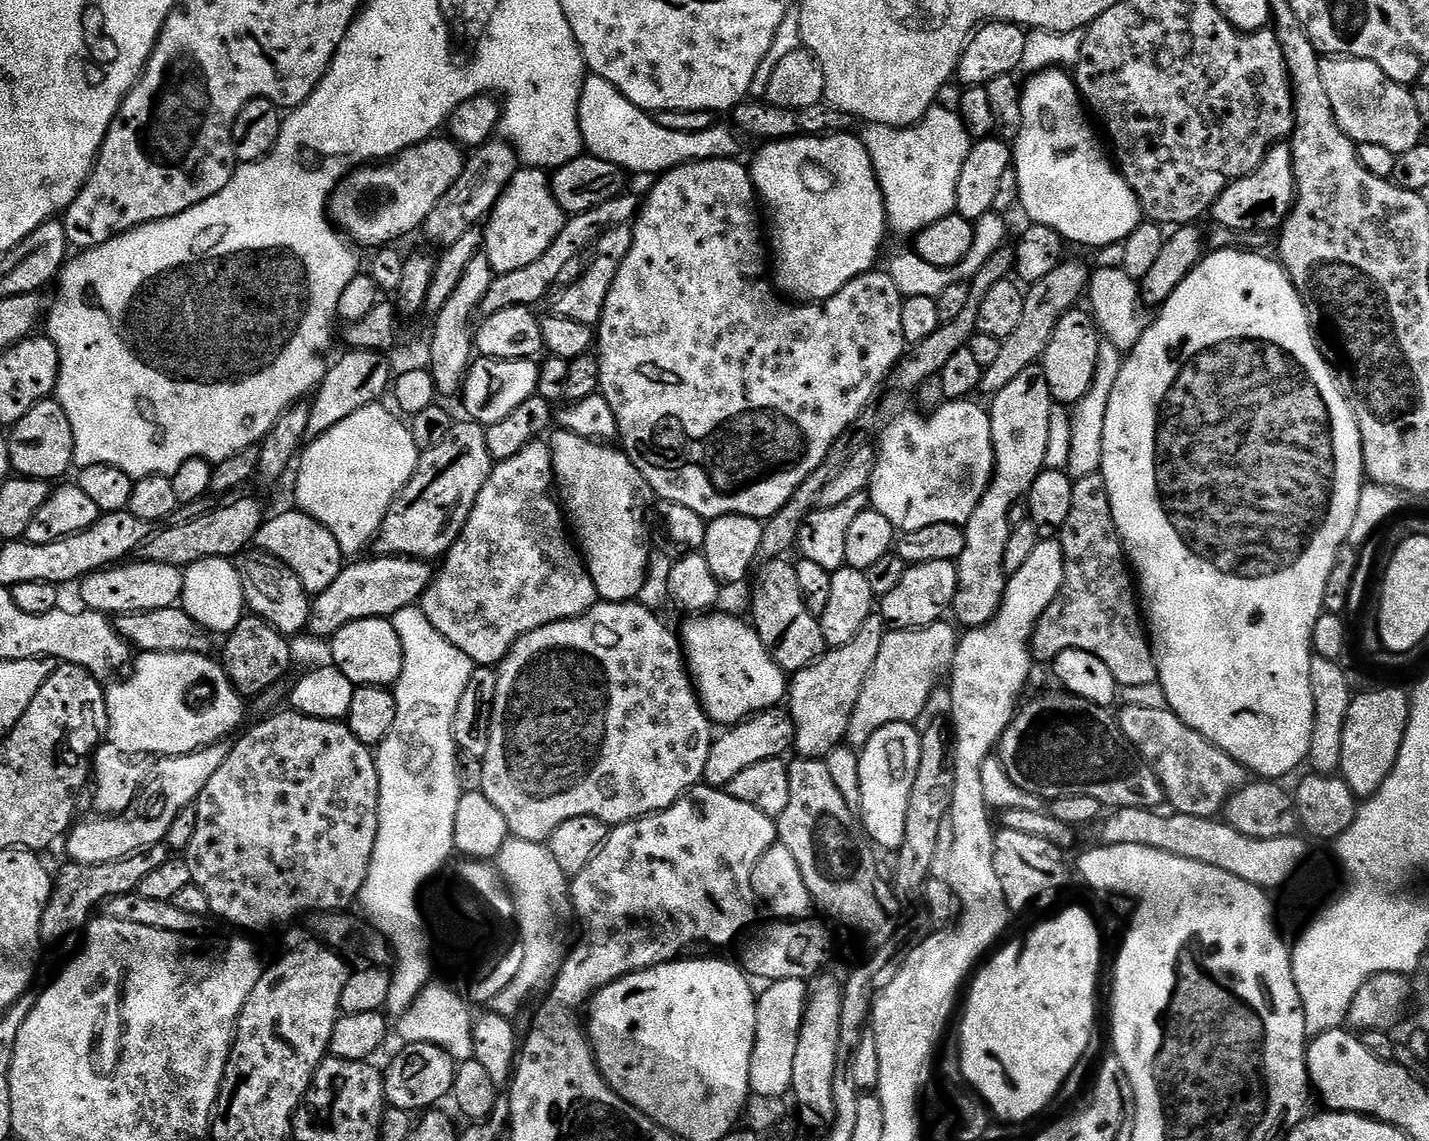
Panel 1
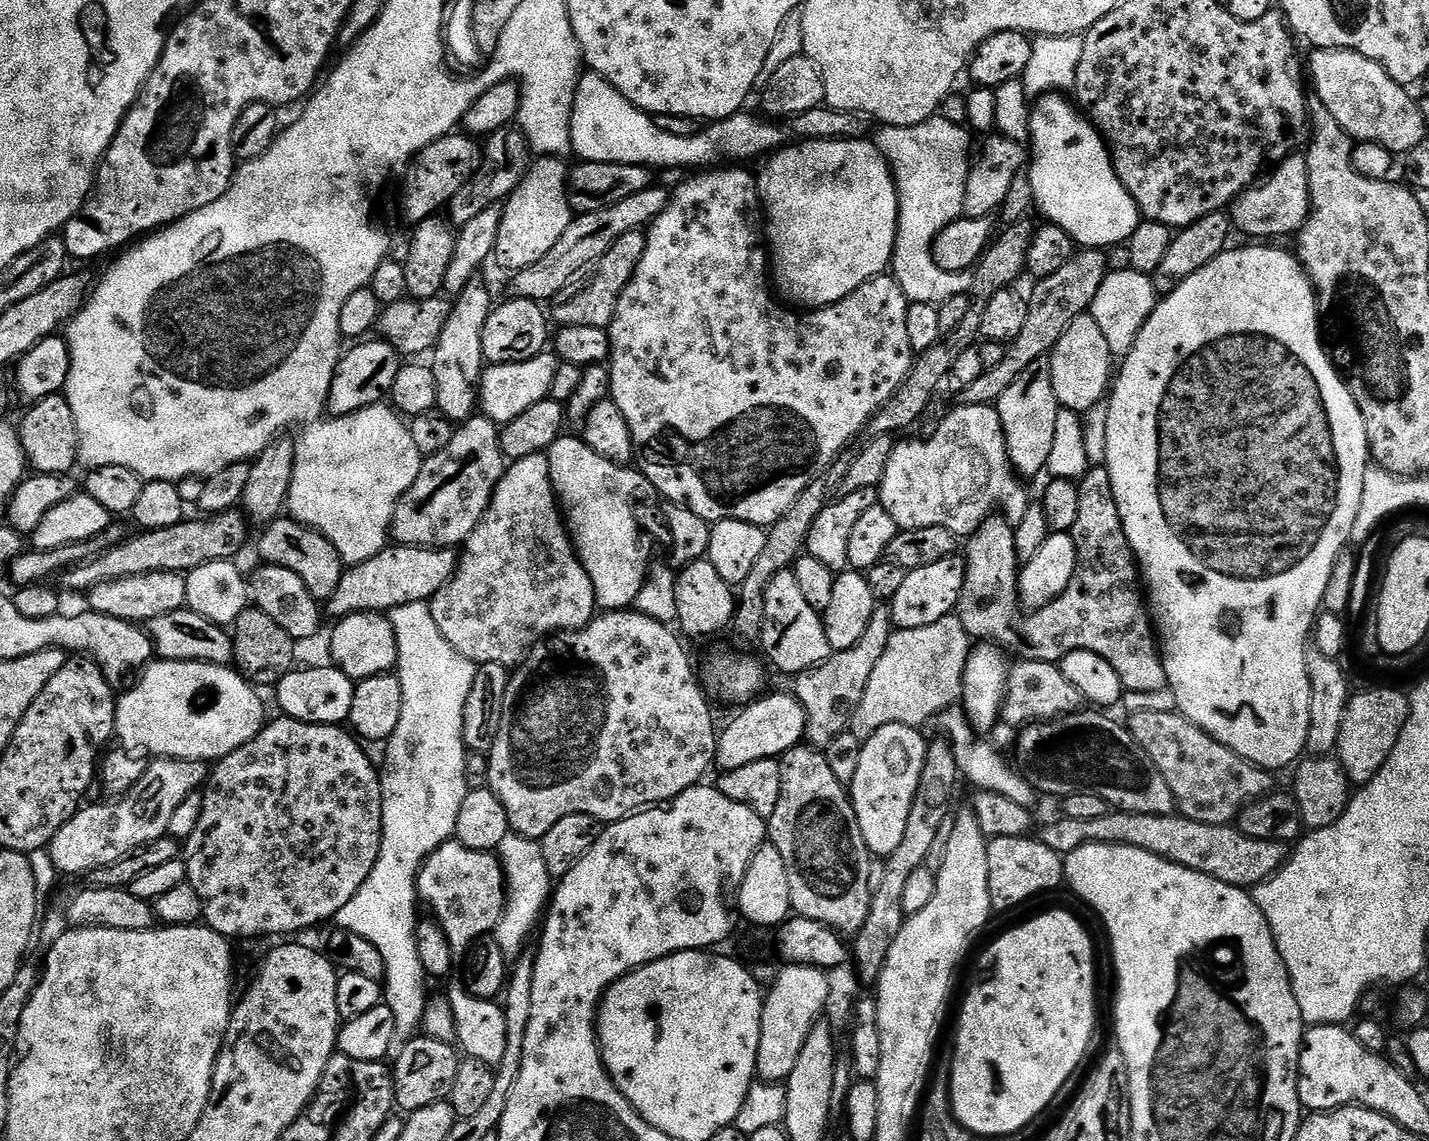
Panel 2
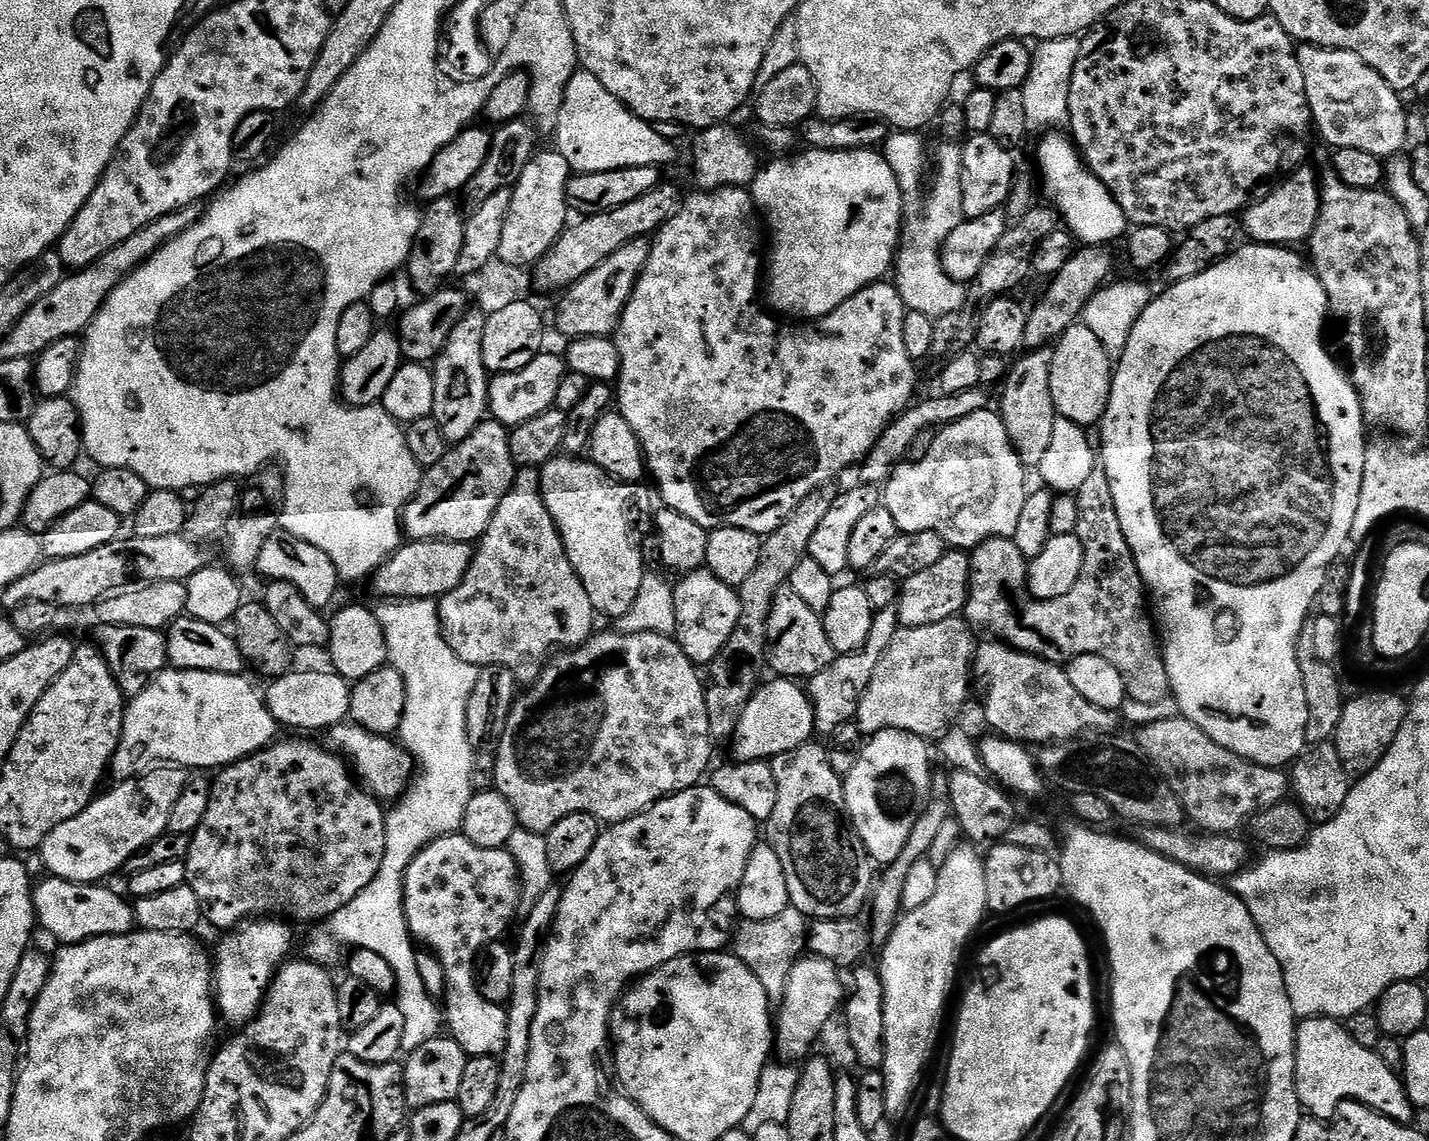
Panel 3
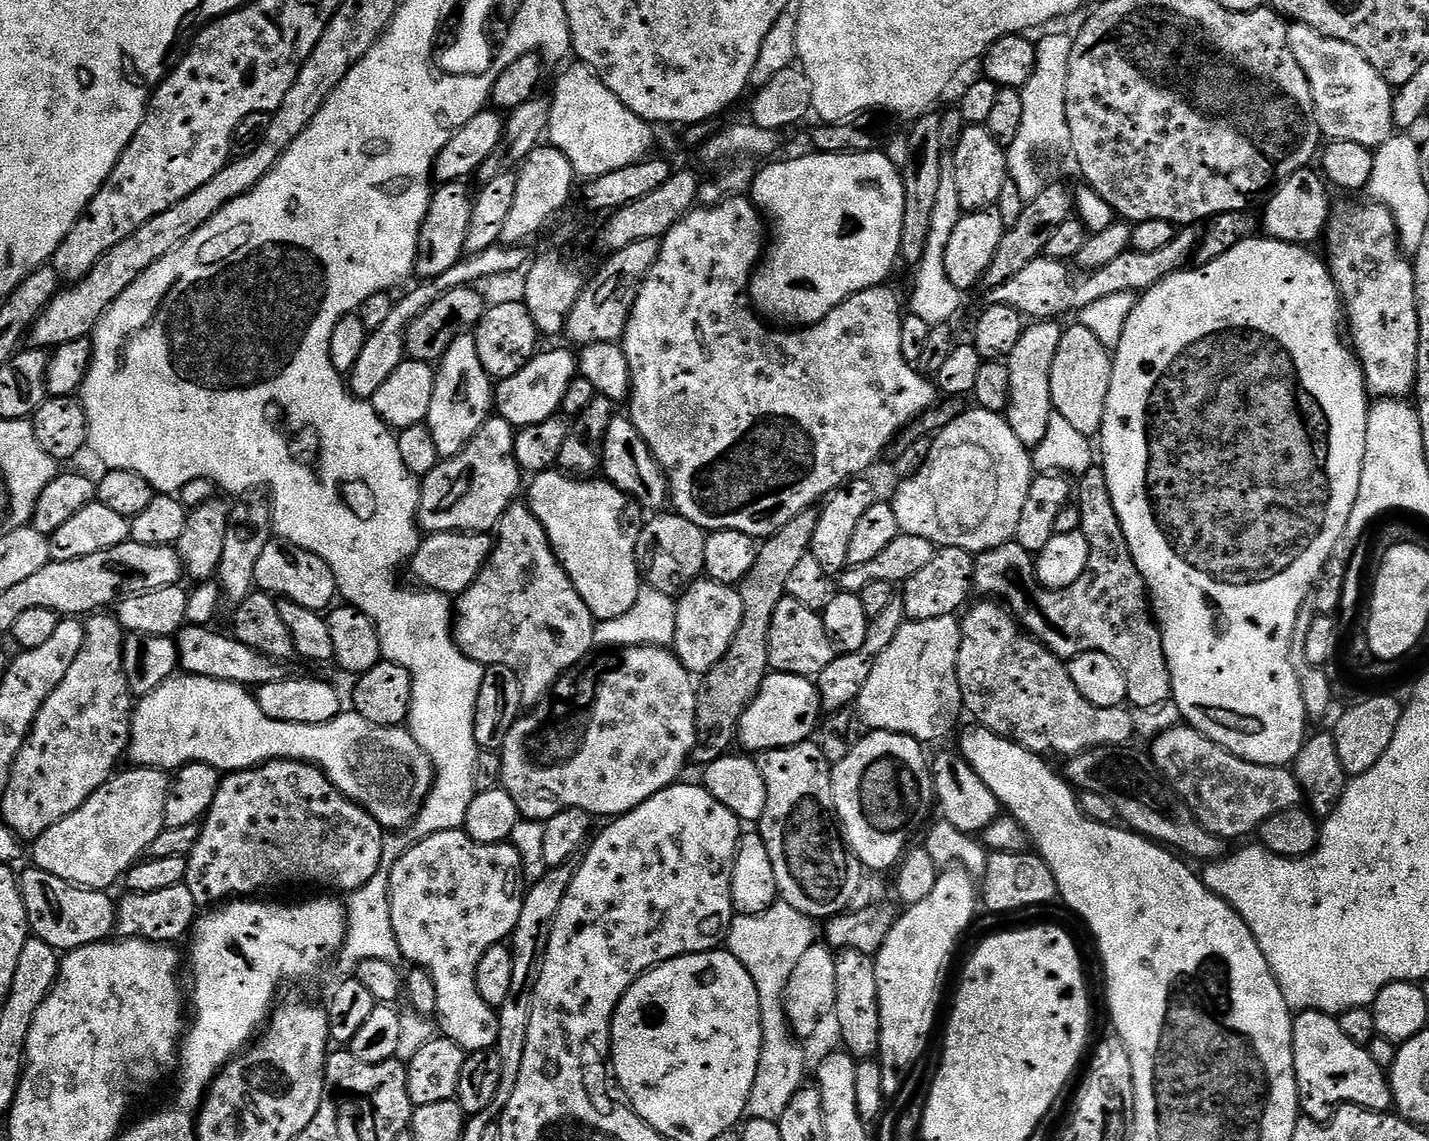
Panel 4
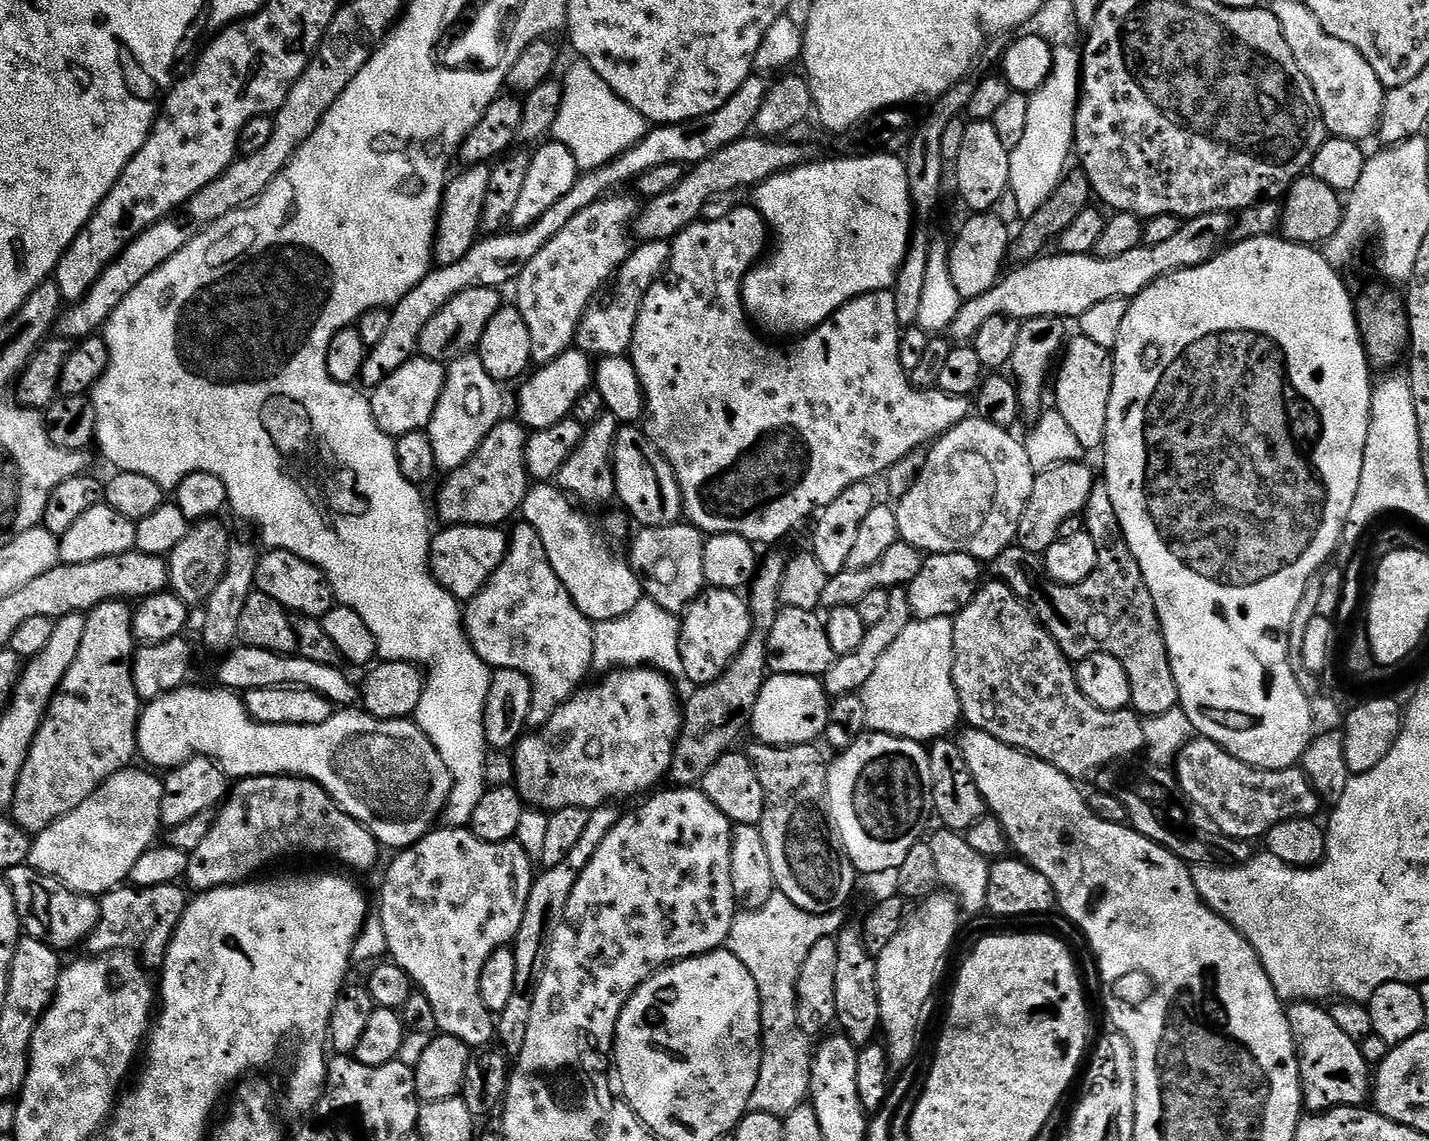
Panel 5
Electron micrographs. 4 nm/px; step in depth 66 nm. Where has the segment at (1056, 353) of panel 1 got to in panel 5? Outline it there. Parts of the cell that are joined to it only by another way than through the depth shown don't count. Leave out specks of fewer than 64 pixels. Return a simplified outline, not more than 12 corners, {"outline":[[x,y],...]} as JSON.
{"outline":[[1076,334],[1055,411],[1086,450],[1106,438],[1114,356]]}

